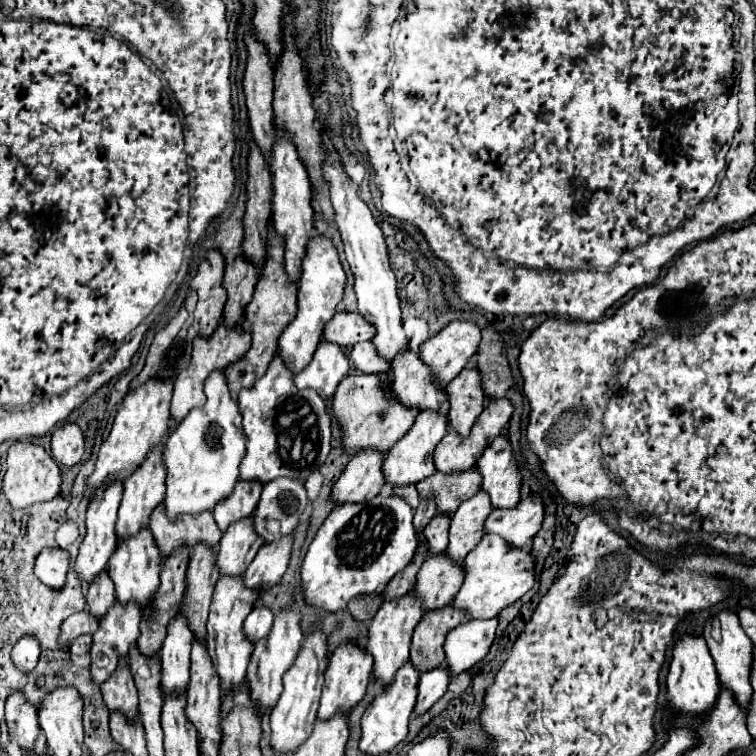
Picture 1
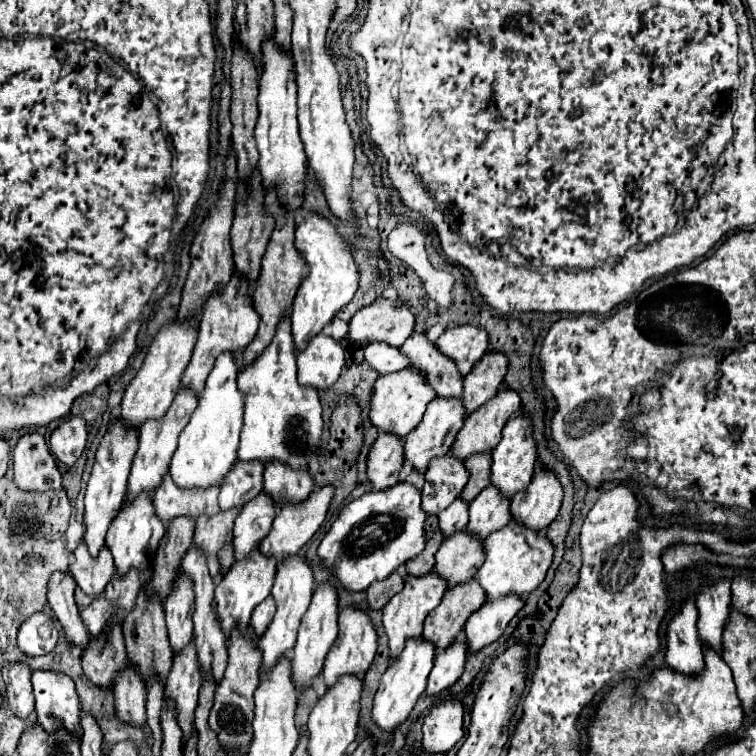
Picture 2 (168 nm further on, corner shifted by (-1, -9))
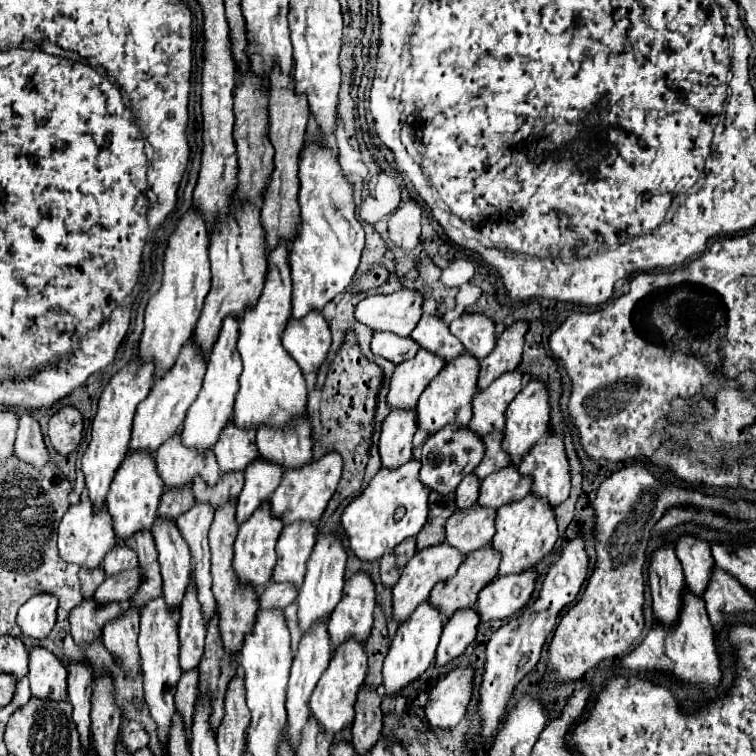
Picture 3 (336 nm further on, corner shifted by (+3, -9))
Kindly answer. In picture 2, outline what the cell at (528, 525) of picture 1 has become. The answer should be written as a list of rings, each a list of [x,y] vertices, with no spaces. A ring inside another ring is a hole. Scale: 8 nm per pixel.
[[[539,468],[529,488],[511,498],[511,514],[515,520],[531,528],[545,530],[557,516],[563,500],[563,486],[553,470]]]

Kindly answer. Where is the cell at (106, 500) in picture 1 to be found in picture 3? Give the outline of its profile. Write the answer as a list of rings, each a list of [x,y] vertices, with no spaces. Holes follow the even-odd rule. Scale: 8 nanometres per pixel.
[[[135,358],[127,368],[123,368],[119,374],[111,378],[107,388],[101,394],[97,414],[93,418],[93,438],[83,454],[83,474],[85,474],[85,486],[89,492],[89,500],[93,502],[93,510],[99,512],[105,506],[105,496],[109,494],[109,484],[113,482],[113,476],[117,468],[121,466],[127,450],[129,450],[129,438],[131,438],[131,426],[133,416],[139,406],[149,394],[153,386],[153,366],[151,364],[139,364]]]

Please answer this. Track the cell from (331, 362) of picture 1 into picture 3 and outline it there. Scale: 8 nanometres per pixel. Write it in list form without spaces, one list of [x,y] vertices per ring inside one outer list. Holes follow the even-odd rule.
[[[311,312],[301,320],[289,318],[283,332],[283,348],[293,356],[303,374],[319,372],[331,348],[331,330],[319,312]]]

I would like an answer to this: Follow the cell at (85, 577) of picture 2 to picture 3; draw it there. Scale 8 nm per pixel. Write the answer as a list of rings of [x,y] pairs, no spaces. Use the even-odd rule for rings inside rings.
[[[83,500],[77,506],[71,506],[59,524],[59,556],[65,562],[77,564],[79,568],[85,568],[89,572],[101,566],[101,560],[105,560],[107,552],[111,552],[115,544],[117,544],[117,540],[115,540],[115,534],[111,528],[111,518],[107,516],[107,510],[103,508],[95,516],[93,504],[89,500]]]

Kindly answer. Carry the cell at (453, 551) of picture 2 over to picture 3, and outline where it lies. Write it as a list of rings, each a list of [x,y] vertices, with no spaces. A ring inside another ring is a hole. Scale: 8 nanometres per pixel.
[[[473,504],[463,512],[455,512],[447,520],[445,542],[457,548],[463,556],[485,548],[495,534],[495,510]]]

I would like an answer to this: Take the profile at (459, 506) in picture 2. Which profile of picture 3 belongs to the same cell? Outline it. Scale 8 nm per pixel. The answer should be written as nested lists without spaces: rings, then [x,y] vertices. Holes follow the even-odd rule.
[[[467,474],[461,480],[461,484],[457,486],[457,490],[455,490],[455,506],[457,506],[457,512],[461,512],[465,508],[471,508],[475,504],[477,496],[479,496],[479,480],[477,480],[477,476]]]

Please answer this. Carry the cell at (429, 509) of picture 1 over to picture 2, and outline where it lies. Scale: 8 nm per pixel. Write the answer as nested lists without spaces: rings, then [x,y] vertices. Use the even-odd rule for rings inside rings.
[[[445,454],[429,460],[423,486],[423,510],[427,514],[439,514],[445,510],[467,484],[469,472],[465,462]]]

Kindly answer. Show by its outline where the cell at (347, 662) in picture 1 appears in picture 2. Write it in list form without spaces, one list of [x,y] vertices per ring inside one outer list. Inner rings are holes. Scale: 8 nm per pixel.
[[[355,606],[343,608],[339,612],[339,636],[333,642],[323,666],[323,676],[327,680],[327,686],[333,686],[341,674],[363,676],[375,658],[375,650],[377,650],[377,634],[371,618]]]

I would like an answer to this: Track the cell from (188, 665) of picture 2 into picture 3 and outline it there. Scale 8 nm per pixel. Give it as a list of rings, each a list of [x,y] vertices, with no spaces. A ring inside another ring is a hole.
[[[191,582],[191,588],[185,594],[185,602],[181,604],[181,620],[179,620],[179,664],[183,672],[195,670],[199,666],[203,656],[205,632],[207,630],[201,606],[197,602],[195,584]]]

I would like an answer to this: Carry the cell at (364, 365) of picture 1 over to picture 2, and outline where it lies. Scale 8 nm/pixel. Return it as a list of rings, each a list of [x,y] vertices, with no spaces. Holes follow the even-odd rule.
[[[371,342],[365,348],[365,362],[373,366],[379,374],[399,372],[409,366],[409,358],[401,352],[401,348],[389,346],[385,342]]]

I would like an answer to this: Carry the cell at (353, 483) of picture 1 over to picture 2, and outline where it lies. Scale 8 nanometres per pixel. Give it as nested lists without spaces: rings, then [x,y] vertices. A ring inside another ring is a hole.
[[[379,432],[367,458],[367,476],[373,490],[389,488],[399,482],[399,472],[405,460],[403,438],[389,432]]]

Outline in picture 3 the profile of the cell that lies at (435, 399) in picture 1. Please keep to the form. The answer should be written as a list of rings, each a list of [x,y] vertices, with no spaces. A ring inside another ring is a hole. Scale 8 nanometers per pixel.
[[[421,316],[411,338],[423,348],[441,356],[443,362],[455,360],[463,352],[463,344],[449,332],[439,316]]]

